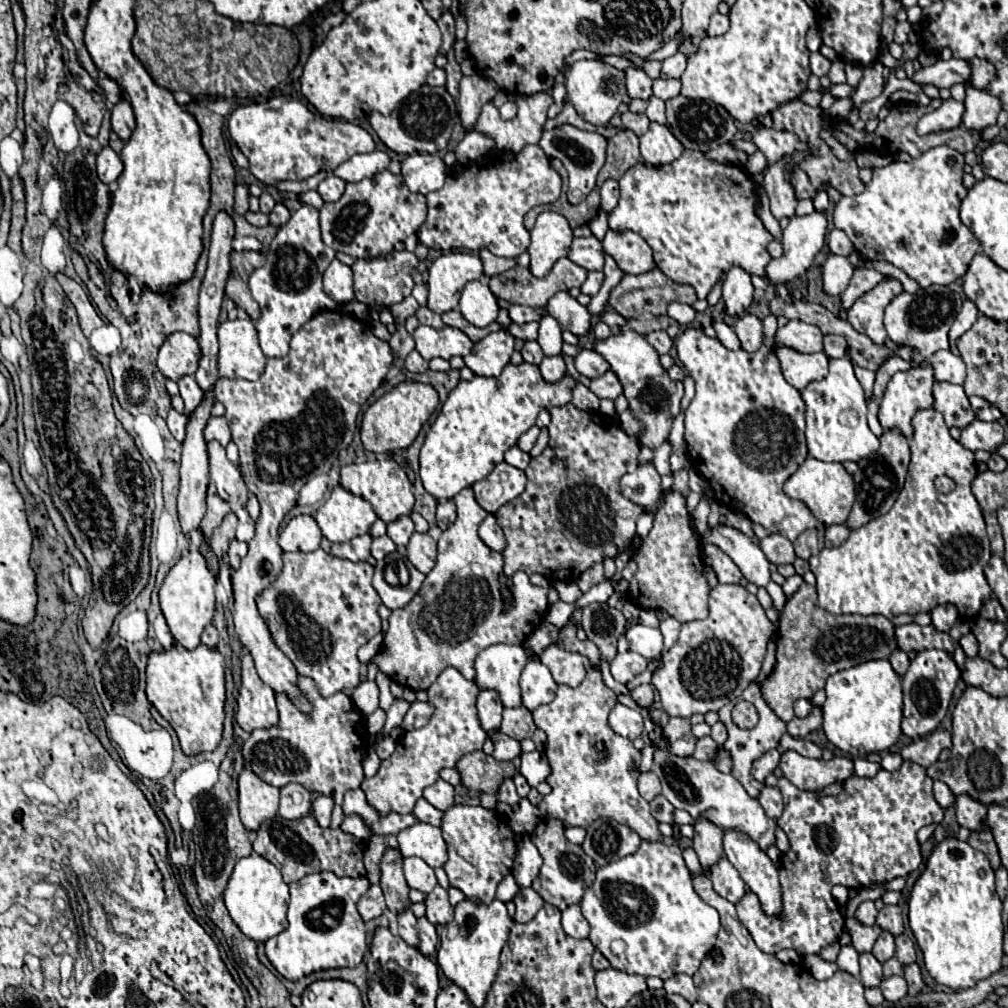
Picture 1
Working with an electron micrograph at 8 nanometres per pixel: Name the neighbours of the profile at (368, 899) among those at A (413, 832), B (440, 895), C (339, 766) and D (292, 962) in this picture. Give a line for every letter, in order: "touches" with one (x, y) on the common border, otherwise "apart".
A: apart
B: apart
C: apart
D: touches (356, 904)

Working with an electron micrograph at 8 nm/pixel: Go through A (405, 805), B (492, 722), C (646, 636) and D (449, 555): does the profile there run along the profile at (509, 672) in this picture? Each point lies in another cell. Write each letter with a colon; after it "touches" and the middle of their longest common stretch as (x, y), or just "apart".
A: touches (476, 685)
B: touches (497, 695)
C: apart
D: touches (488, 646)

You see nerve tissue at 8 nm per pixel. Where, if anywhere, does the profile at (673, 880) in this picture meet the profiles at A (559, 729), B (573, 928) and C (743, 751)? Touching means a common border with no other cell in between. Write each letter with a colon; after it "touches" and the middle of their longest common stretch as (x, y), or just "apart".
A: touches (651, 841)
B: touches (585, 920)
C: apart

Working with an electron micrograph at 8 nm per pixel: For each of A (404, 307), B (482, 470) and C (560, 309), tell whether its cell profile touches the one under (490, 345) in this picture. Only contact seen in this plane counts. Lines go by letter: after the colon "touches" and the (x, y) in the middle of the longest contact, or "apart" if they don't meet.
A: apart
B: touches (493, 376)
C: apart

